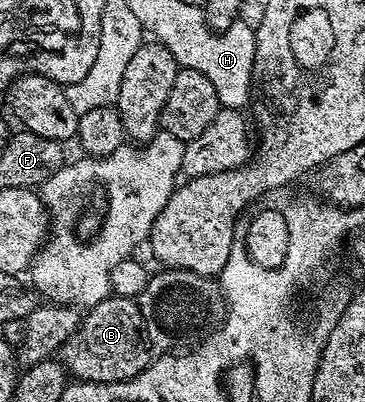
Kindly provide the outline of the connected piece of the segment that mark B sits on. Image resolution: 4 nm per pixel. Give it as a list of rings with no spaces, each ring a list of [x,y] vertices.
[[[159,269],[147,280],[147,287],[139,295],[125,297],[112,294],[110,299],[101,301],[90,308],[80,318],[79,327],[65,341],[65,345],[57,352],[58,358],[66,367],[68,376],[88,383],[120,383],[139,375],[162,355],[172,354],[175,347],[175,330],[183,327],[179,339],[183,345],[198,345],[208,337],[214,336],[227,320],[227,302],[218,278],[193,273],[185,269]]]

